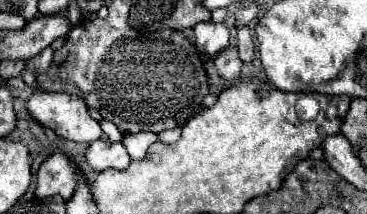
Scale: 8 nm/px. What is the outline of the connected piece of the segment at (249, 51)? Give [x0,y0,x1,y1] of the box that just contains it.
[237,26,255,62]

